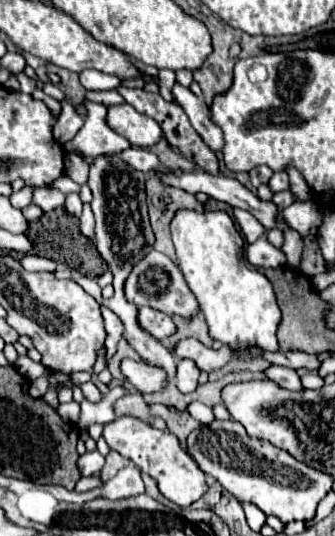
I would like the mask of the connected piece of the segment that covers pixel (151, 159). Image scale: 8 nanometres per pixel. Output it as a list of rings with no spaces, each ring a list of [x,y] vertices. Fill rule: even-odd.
[[[127,149],[121,153],[121,159],[127,161],[131,167],[147,173],[151,169],[159,169],[161,167],[161,161],[155,153],[151,153],[149,149]]]

